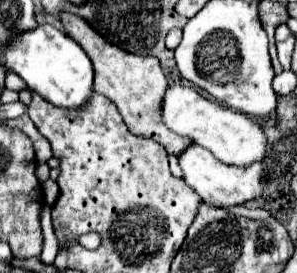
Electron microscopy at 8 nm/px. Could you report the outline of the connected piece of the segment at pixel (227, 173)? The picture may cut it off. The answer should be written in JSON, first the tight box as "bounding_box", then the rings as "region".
{"bounding_box":[178,145,262,207],"region":[[[190,145],[188,149],[182,151],[182,155],[178,155],[178,165],[184,173],[182,179],[186,181],[186,185],[190,185],[190,189],[198,193],[202,203],[208,203],[212,207],[232,207],[260,197],[260,179],[262,179],[260,163],[246,167],[224,165],[218,159],[214,159],[214,155],[208,149]]]}

